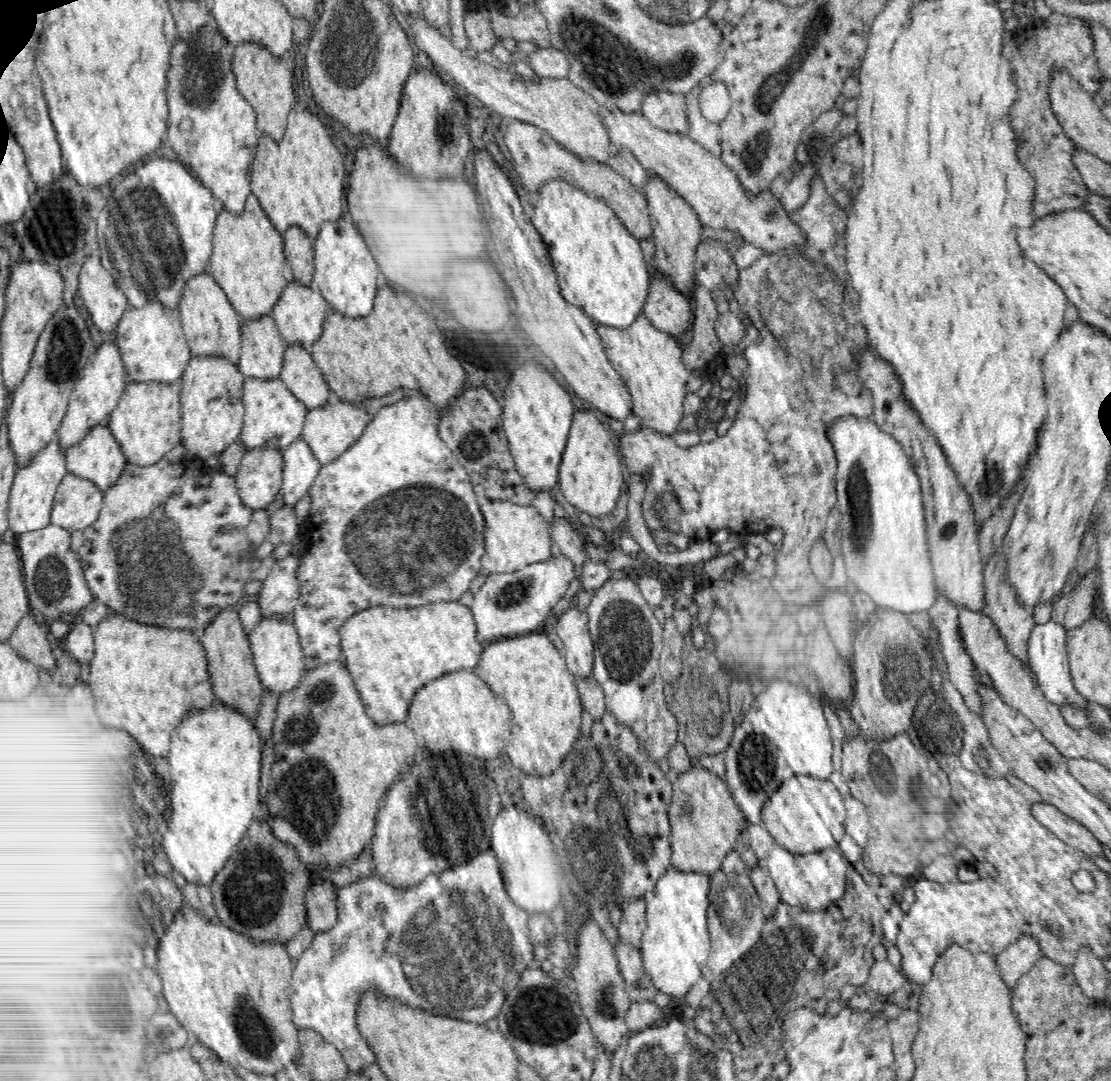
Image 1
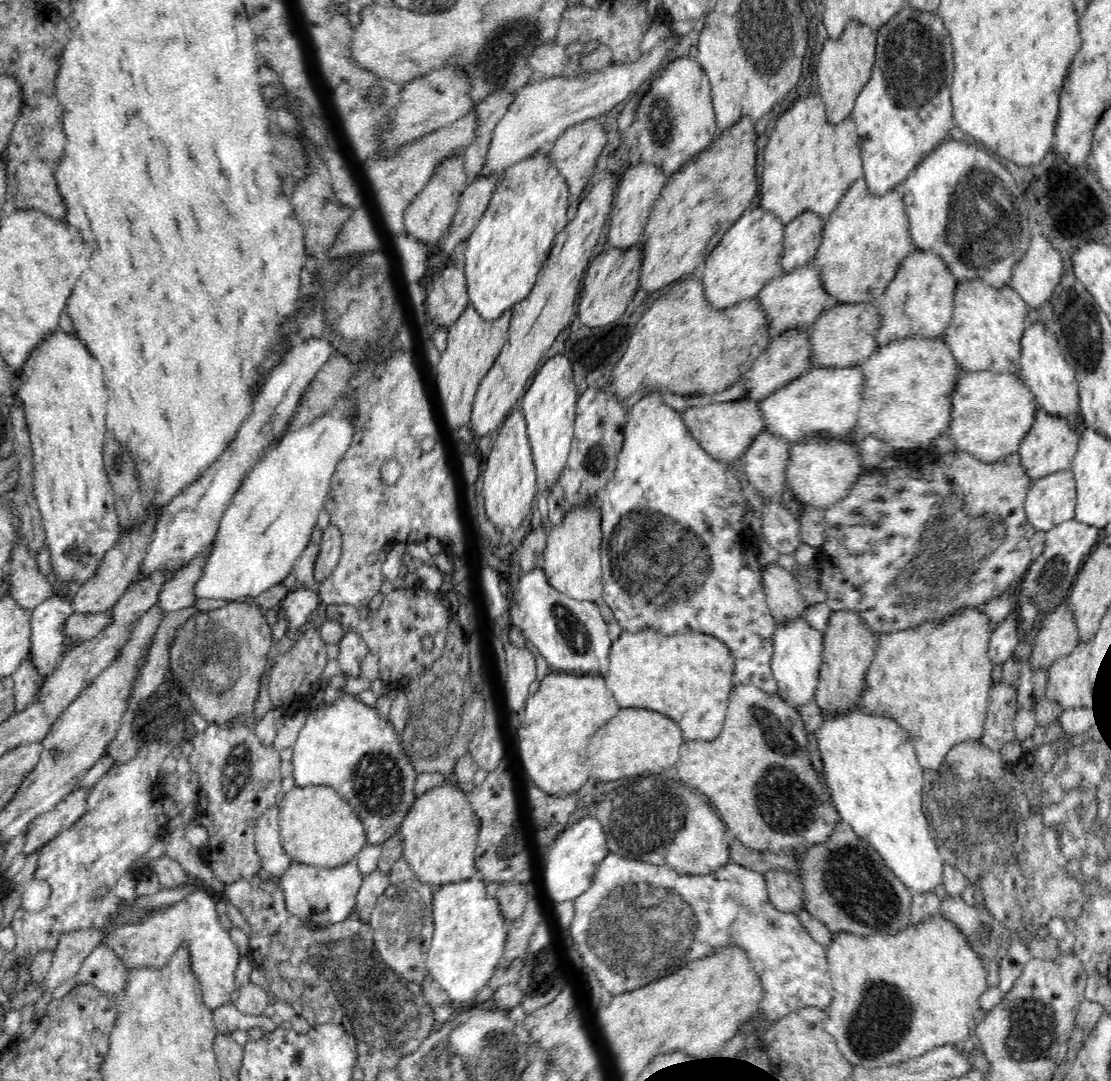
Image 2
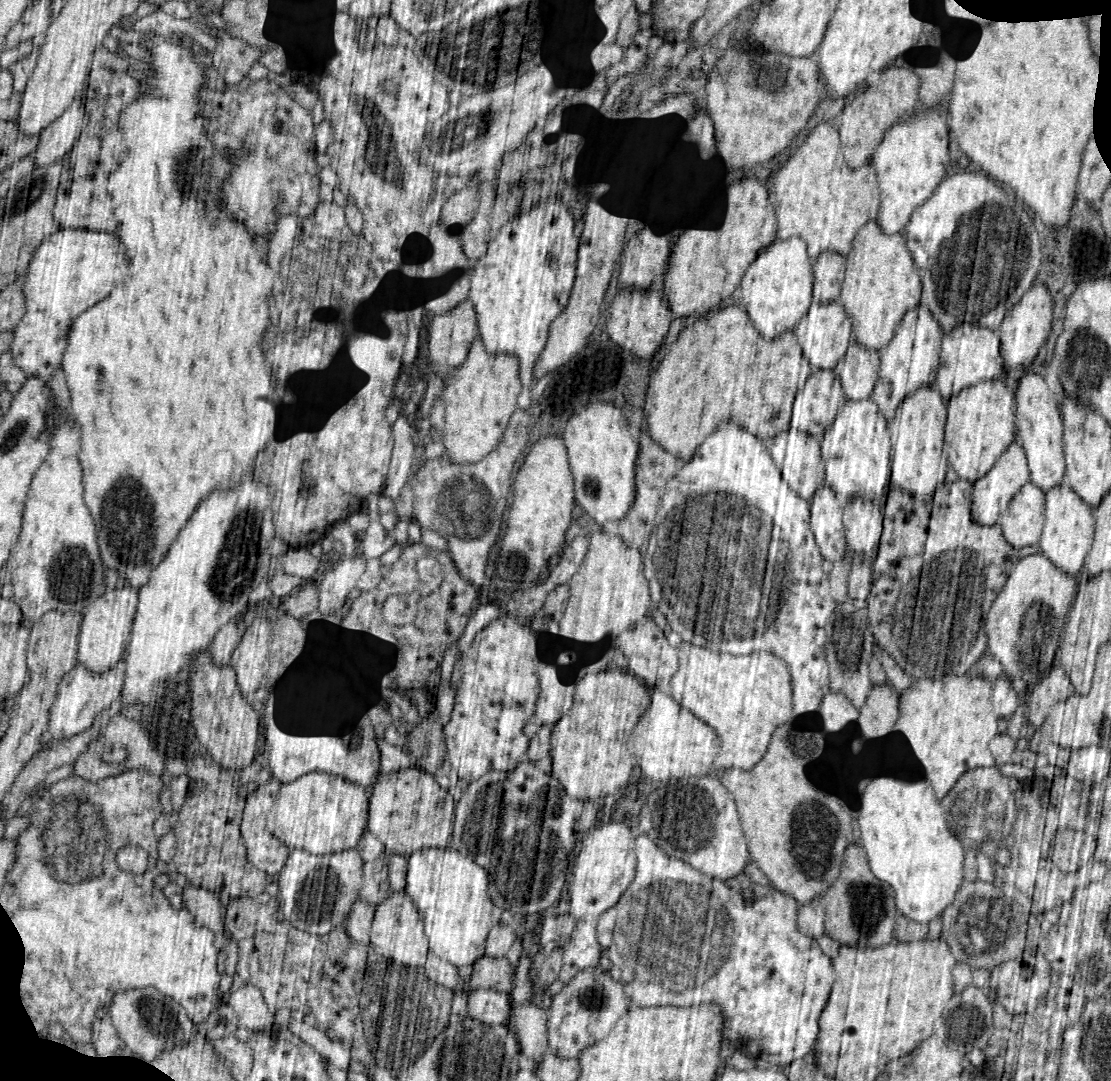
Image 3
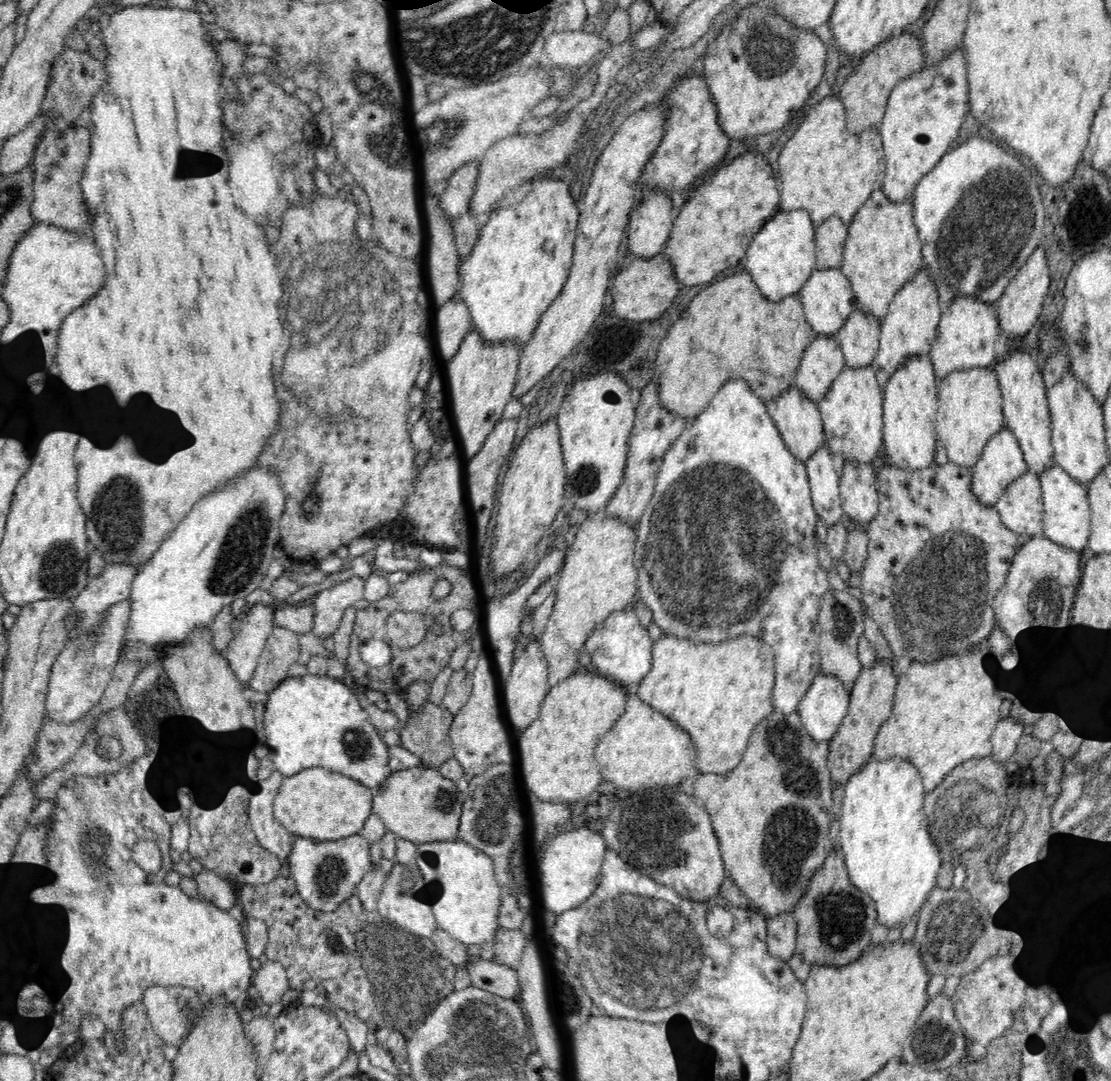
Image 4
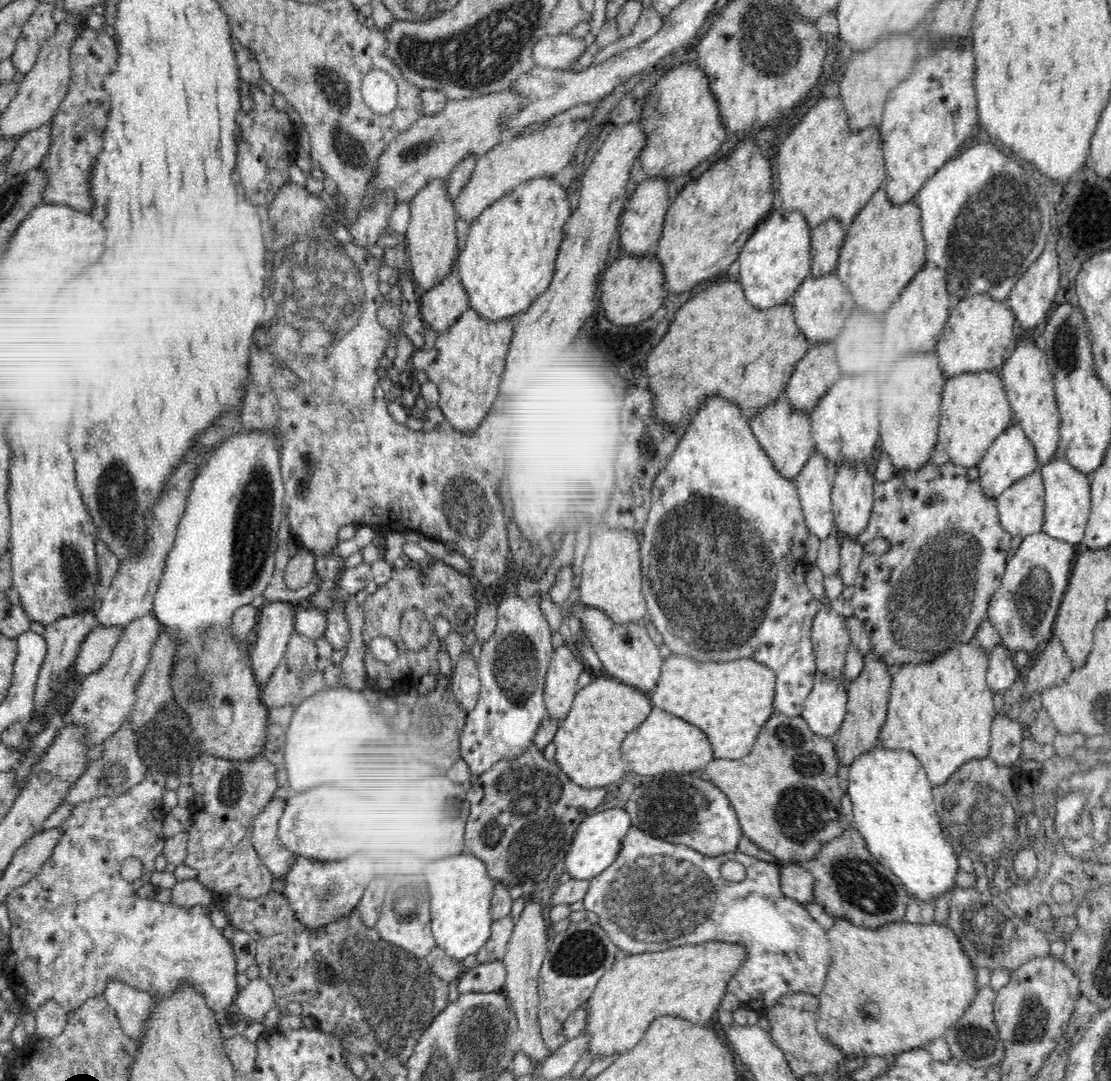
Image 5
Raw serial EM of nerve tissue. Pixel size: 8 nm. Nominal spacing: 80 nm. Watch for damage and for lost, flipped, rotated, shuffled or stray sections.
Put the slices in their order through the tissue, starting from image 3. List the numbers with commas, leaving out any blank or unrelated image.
3, 4, 5, 1, 2

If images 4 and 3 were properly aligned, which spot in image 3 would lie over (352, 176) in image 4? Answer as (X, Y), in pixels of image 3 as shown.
(336, 181)

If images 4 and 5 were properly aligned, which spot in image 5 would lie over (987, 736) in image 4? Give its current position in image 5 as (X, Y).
(986, 744)

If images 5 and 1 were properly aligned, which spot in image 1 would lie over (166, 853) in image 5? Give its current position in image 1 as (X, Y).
(948, 836)

